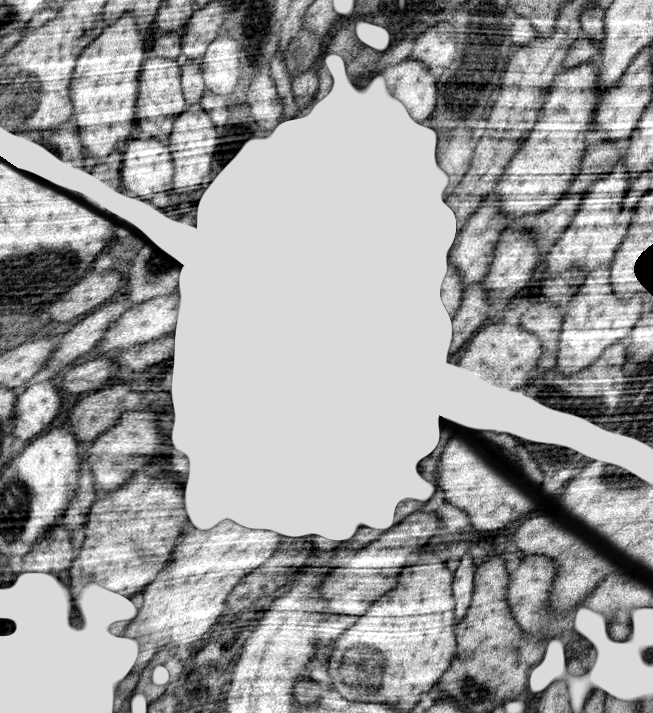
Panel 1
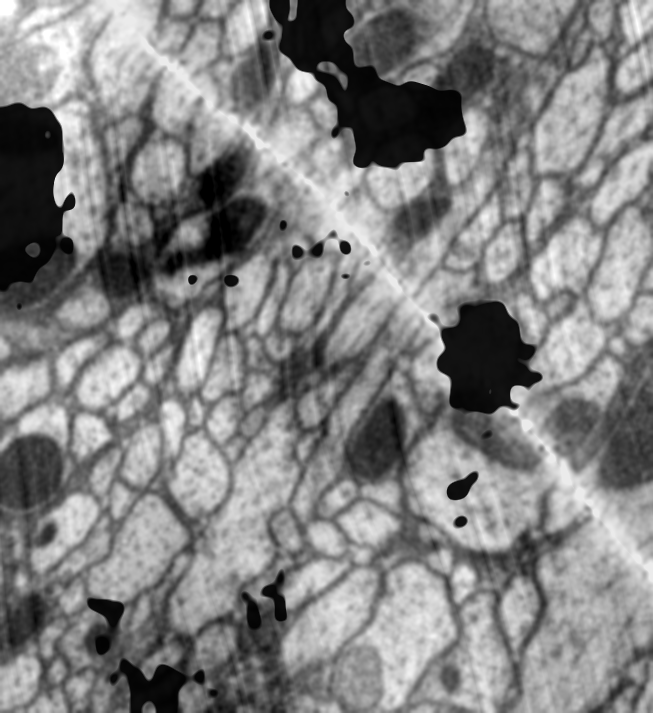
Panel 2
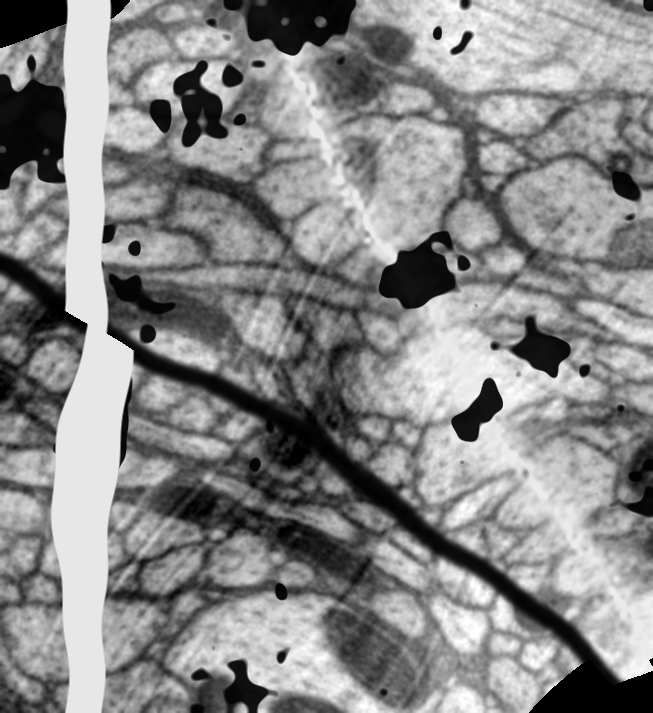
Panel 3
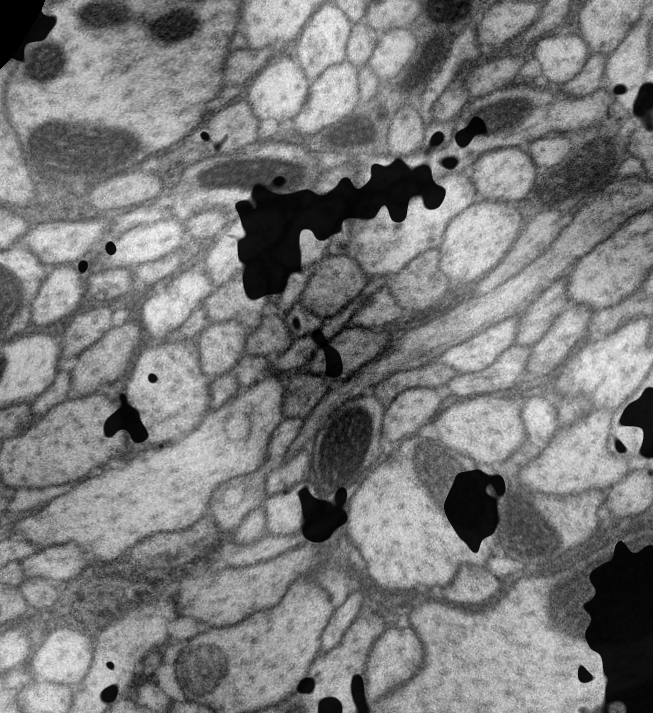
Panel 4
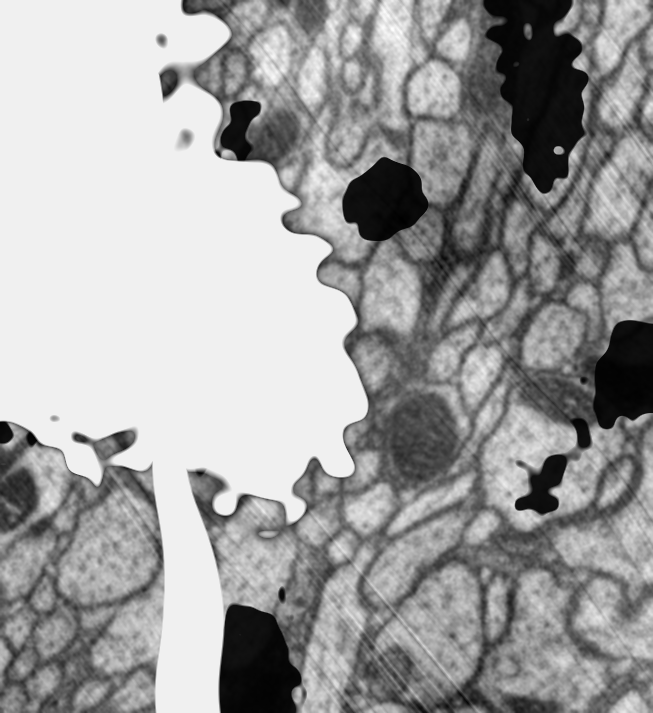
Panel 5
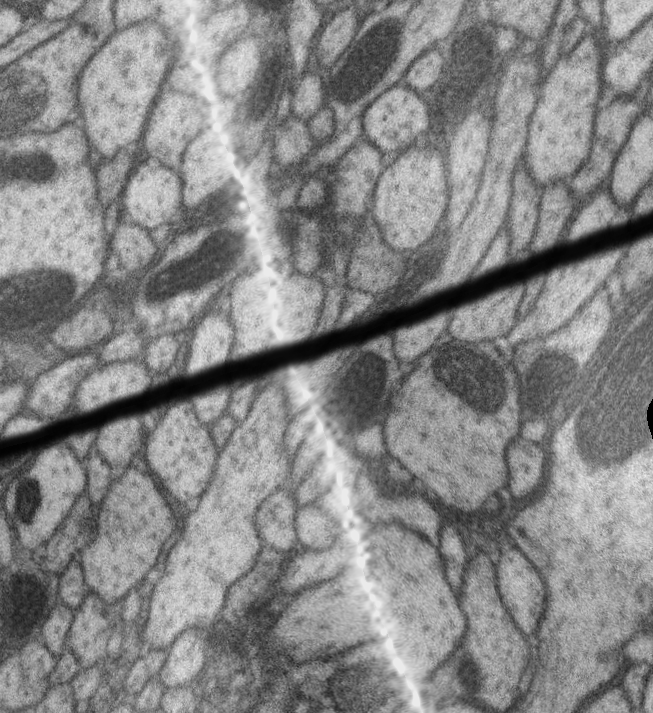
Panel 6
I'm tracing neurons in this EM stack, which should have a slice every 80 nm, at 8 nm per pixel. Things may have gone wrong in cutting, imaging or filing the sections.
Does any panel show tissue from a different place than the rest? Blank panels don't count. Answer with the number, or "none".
none

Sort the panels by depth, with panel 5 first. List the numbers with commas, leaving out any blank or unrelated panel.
5, 1, 4, 6, 2, 3

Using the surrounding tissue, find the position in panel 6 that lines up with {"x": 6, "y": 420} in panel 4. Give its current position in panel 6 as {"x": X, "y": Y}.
{"x": 70, "y": 530}

